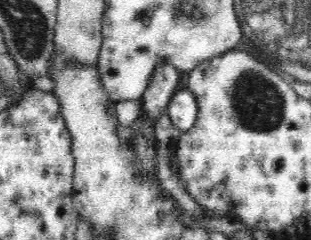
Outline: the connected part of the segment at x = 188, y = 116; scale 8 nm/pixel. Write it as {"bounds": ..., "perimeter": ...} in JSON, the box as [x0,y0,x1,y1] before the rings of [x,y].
{"bounds":[167,88,198,130],"perimeter":[[[188,88],[176,91],[168,104],[167,115],[178,130],[191,130],[198,116],[197,99],[193,92]]]}

